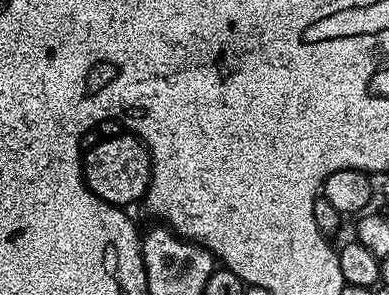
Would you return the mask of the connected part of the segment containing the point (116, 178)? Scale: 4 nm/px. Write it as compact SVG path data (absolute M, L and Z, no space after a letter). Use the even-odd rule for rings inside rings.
M118 132L111 138L102 138L94 147L87 149L82 156L82 175L88 188L100 200L113 206L130 208L133 202L141 203L146 196L150 183L152 164L150 153L136 135L129 132Z

